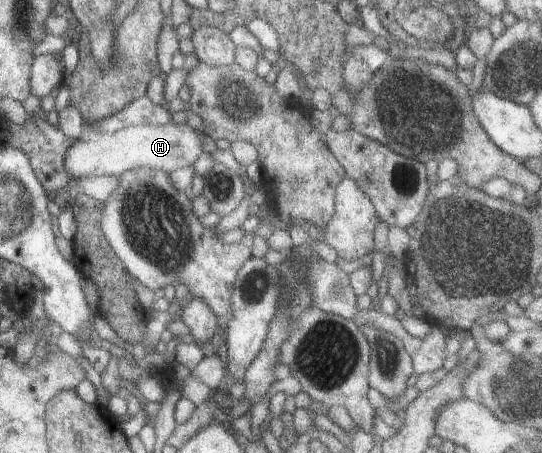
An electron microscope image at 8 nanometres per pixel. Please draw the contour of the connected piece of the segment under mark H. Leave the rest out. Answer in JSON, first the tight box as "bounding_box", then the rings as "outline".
{"bounding_box":[63,123,203,180],"outline":[[[185,123],[128,126],[109,133],[84,130],[67,148],[63,168],[71,180],[85,176],[118,175],[125,170],[147,167],[171,173],[192,165],[201,154],[203,131],[193,130]]]}

